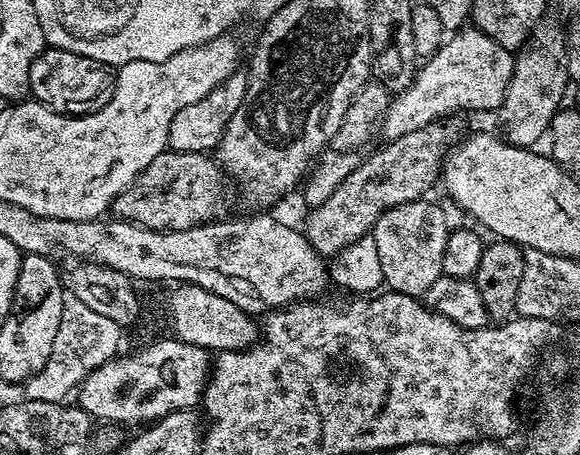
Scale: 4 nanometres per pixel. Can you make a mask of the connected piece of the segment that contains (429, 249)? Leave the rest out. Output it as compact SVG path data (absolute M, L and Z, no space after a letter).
M429 200L407 202L389 206L370 231L374 244L378 244L378 260L382 264L383 285L393 294L420 298L442 276L442 252L450 225L444 214Z

